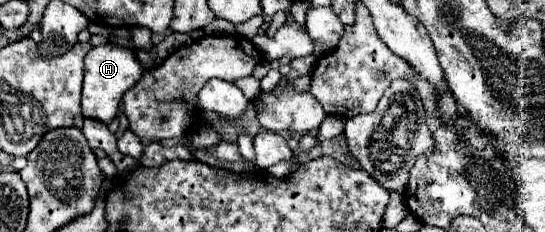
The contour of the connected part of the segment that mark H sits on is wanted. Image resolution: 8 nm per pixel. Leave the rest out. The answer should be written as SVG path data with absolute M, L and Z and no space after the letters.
M106 42L92 48L84 60L84 90L82 90L82 114L86 118L96 118L110 122L118 114L118 106L126 90L130 90L144 74L142 64L136 58L136 52L128 46Z

